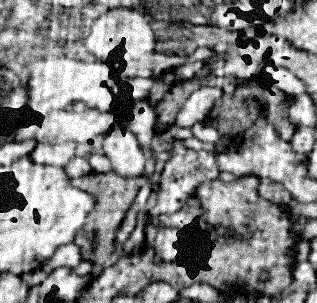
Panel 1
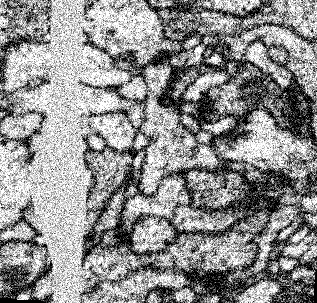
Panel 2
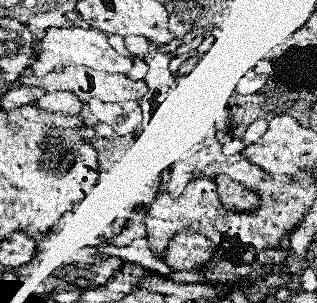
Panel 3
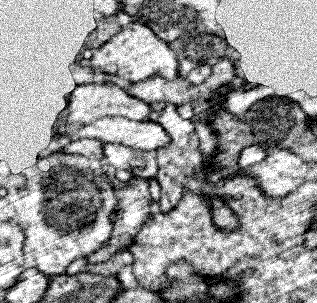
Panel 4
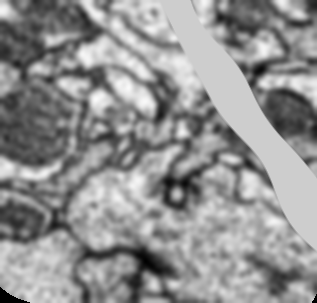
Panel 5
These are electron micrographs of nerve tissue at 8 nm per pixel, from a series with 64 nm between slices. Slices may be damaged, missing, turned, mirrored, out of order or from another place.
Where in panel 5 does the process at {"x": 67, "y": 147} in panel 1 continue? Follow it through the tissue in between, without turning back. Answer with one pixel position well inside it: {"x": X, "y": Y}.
{"x": 74, "y": 86}

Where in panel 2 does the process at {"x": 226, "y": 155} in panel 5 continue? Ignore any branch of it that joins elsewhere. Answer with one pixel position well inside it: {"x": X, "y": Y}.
{"x": 220, "y": 128}

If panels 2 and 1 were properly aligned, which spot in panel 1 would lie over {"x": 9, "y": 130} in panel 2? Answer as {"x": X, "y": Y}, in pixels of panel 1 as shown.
{"x": 53, "y": 155}

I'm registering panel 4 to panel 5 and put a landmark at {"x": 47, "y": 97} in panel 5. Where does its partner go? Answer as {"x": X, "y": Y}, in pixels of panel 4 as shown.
{"x": 75, "y": 160}

